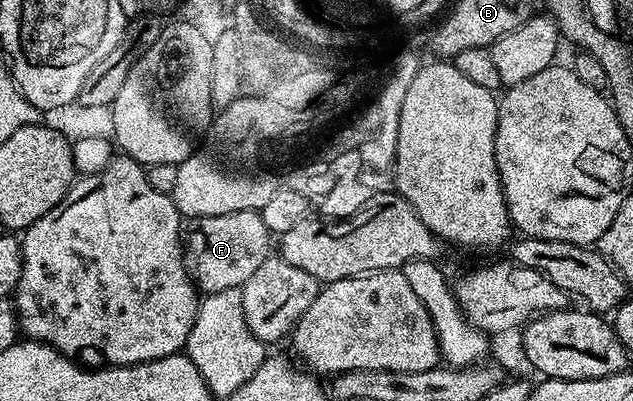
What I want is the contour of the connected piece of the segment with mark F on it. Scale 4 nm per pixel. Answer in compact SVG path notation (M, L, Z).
M256 210L202 216L195 224L196 229L186 236L186 263L193 284L204 294L240 288L274 248L273 233L266 230L266 222Z

